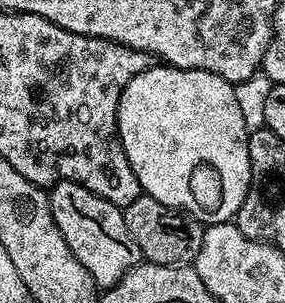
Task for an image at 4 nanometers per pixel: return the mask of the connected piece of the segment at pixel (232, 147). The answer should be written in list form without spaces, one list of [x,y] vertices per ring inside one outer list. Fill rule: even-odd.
[[[157,63],[143,70],[139,75],[135,75],[135,79],[131,79],[131,83],[127,83],[127,87],[121,92],[121,98],[117,104],[117,137],[127,155],[127,163],[131,163],[131,171],[135,171],[135,175],[139,179],[144,196],[154,197],[159,203],[194,217],[196,221],[202,222],[206,226],[224,225],[232,222],[251,188],[249,180],[249,172],[251,171],[249,135],[251,130],[247,127],[247,123],[243,123],[243,115],[239,111],[239,103],[235,100],[233,87],[234,82],[223,79],[211,71],[175,69],[171,65]]]

